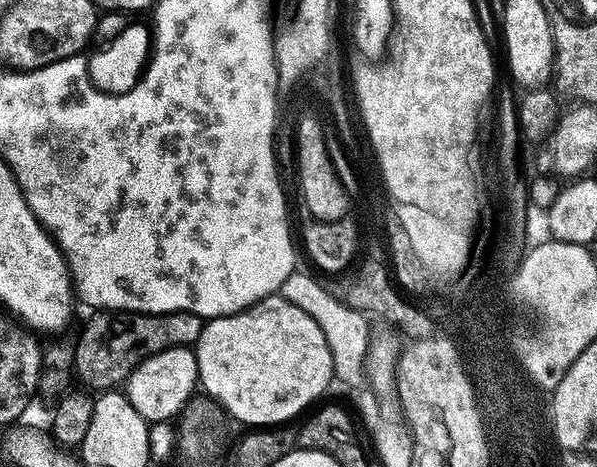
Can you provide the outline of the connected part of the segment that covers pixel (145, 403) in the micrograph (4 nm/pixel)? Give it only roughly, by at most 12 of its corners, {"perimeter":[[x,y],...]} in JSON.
{"perimeter":[[174,347],[134,367],[126,396],[145,421],[172,421],[199,379]]}

